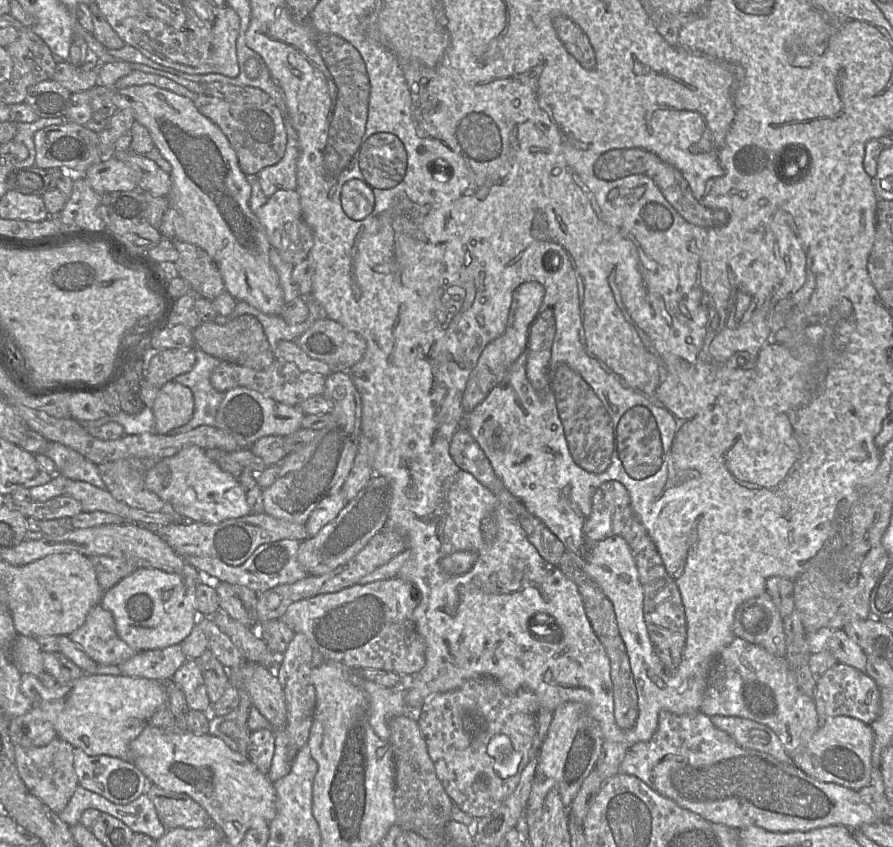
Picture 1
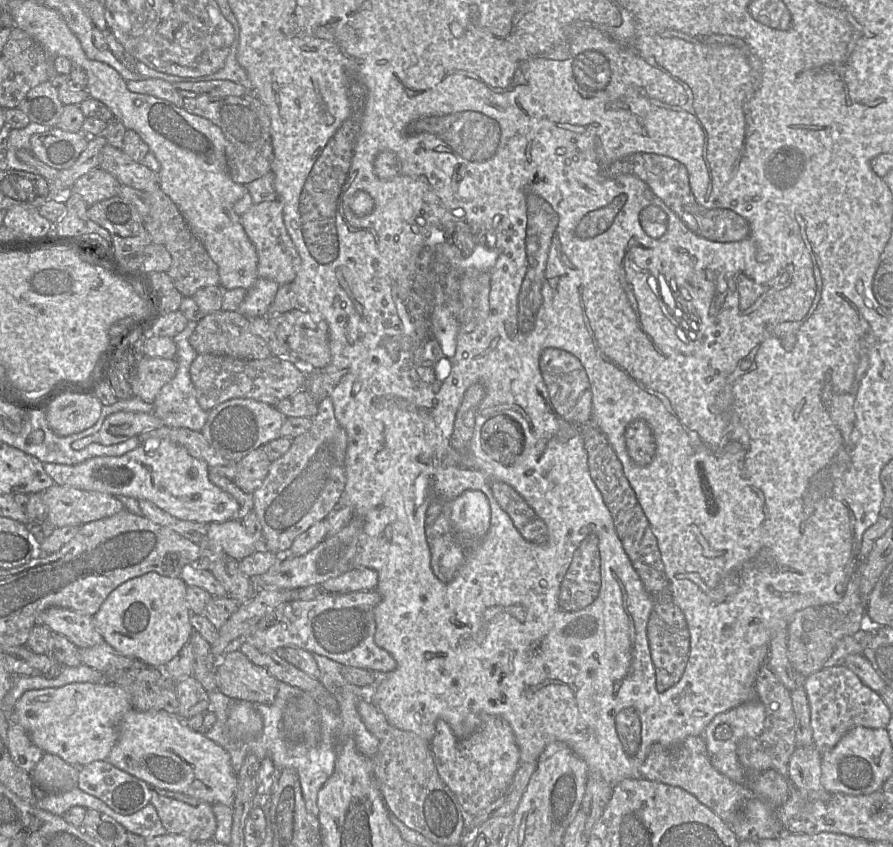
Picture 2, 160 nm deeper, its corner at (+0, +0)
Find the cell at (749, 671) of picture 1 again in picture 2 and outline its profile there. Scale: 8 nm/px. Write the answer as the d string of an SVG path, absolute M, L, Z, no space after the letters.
M814 745L796 747L786 779L808 799L826 802L831 794L821 784L821 756Z

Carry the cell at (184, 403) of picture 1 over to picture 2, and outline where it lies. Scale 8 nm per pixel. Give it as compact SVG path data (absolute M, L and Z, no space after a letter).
M149 438L122 456L97 456L75 465L43 463L43 467L54 484L85 491L103 492L113 496L123 495L137 500L148 500L181 520L204 524L221 523L234 519L239 510L236 499L211 482L206 462L192 457L185 448L166 439Z

